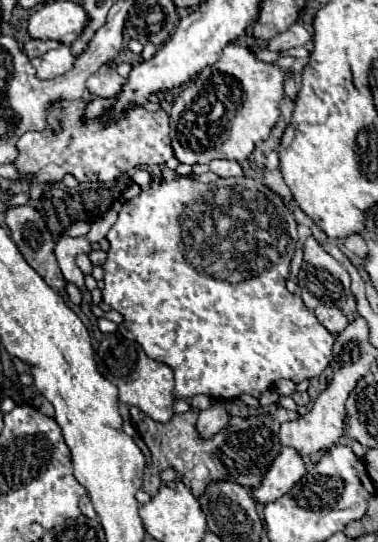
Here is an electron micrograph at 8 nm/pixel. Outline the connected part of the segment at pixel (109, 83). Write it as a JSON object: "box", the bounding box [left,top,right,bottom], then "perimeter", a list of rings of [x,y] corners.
{"box":[87,65,125,97],"perimeter":[[[103,65],[87,79],[87,89],[97,97],[113,97],[125,87],[125,79],[117,73],[115,65]]]}

